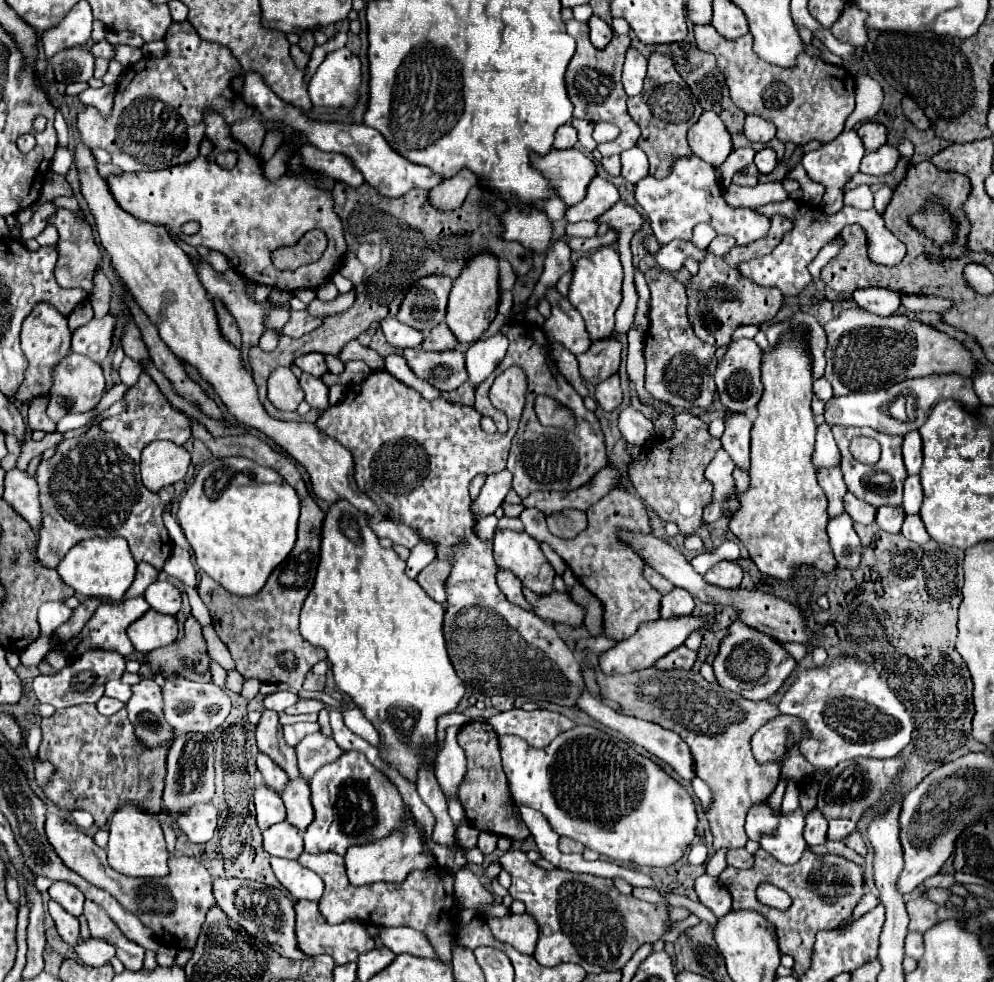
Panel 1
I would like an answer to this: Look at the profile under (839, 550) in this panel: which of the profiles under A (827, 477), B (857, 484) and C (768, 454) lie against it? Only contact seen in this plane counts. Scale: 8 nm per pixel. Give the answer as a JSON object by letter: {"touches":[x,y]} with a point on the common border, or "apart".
{"A":{"touches":[836,516]},"B":"apart","C":{"touches":[830,544]}}

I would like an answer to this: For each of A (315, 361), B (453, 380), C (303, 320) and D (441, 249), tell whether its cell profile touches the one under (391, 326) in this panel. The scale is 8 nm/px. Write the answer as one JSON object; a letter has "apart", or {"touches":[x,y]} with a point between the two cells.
{"A":"apart","B":{"touches":[410,347]},"C":"apart","D":{"touches":[386,317]}}

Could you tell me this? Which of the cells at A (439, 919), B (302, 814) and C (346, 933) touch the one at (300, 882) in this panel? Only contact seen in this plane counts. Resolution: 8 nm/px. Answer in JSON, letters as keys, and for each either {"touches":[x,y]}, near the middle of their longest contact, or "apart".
{"A":{"touches":[317,874]},"B":"apart","C":{"touches":[307,900]}}

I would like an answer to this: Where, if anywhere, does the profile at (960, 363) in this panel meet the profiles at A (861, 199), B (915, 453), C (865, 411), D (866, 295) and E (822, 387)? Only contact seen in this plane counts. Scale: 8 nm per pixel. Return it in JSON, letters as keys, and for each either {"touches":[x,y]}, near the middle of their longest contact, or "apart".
{"A":"apart","B":"apart","C":{"touches":[901,381]},"D":{"touches":[875,313]},"E":{"touches":[829,384]}}

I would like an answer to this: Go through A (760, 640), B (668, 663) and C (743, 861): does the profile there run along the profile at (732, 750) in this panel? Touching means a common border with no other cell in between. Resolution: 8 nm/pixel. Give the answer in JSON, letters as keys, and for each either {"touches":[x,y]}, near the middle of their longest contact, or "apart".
{"A":{"touches":[739,694]},"B":{"touches":[671,669]},"C":{"touches":[736,848]}}

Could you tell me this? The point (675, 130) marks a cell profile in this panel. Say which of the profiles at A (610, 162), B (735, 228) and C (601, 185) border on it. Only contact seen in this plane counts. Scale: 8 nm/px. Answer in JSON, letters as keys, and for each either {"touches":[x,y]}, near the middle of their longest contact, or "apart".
{"A":"apart","B":{"touches":[669,167]},"C":"apart"}

